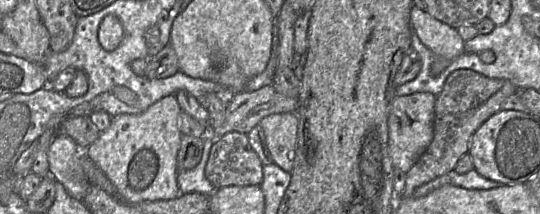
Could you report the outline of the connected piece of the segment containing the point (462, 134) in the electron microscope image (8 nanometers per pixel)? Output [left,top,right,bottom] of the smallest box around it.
[400,69,518,197]

